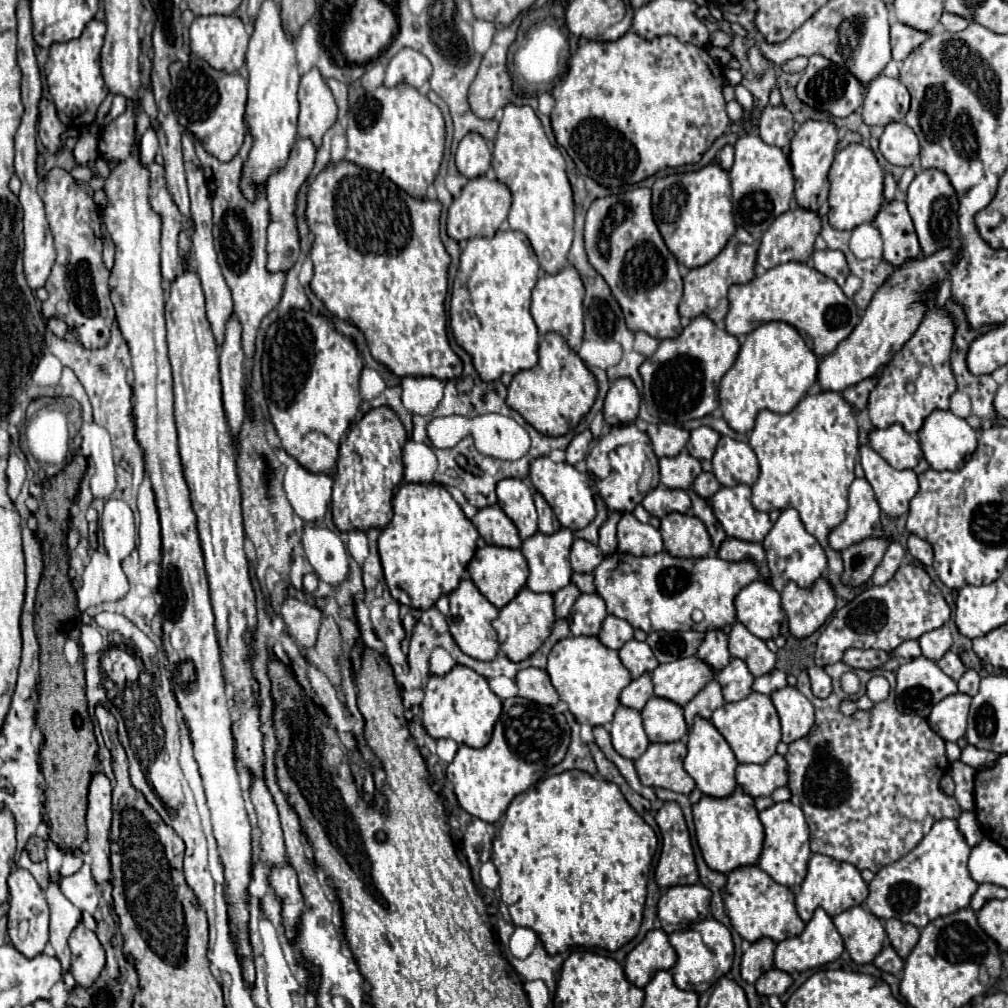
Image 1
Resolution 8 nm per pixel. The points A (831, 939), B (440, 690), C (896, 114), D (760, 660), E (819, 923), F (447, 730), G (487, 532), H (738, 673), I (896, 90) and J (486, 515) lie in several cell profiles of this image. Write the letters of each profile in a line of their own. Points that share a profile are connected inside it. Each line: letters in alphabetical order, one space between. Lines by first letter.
A E
B F
C I
D
G J
H

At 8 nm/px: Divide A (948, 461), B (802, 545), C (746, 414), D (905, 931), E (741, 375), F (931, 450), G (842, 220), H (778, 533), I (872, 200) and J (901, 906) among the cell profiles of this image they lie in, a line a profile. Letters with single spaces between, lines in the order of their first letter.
A F
B H
C E
D
G I
J

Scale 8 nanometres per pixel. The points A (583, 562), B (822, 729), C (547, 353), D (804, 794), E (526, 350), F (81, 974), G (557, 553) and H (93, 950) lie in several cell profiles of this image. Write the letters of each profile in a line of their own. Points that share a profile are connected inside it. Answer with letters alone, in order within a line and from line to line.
A
B D
C
E
F H
G

